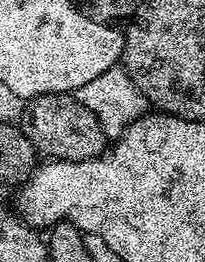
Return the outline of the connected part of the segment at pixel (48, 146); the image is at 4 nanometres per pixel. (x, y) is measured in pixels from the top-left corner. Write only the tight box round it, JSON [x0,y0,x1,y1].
[21,94,105,163]

